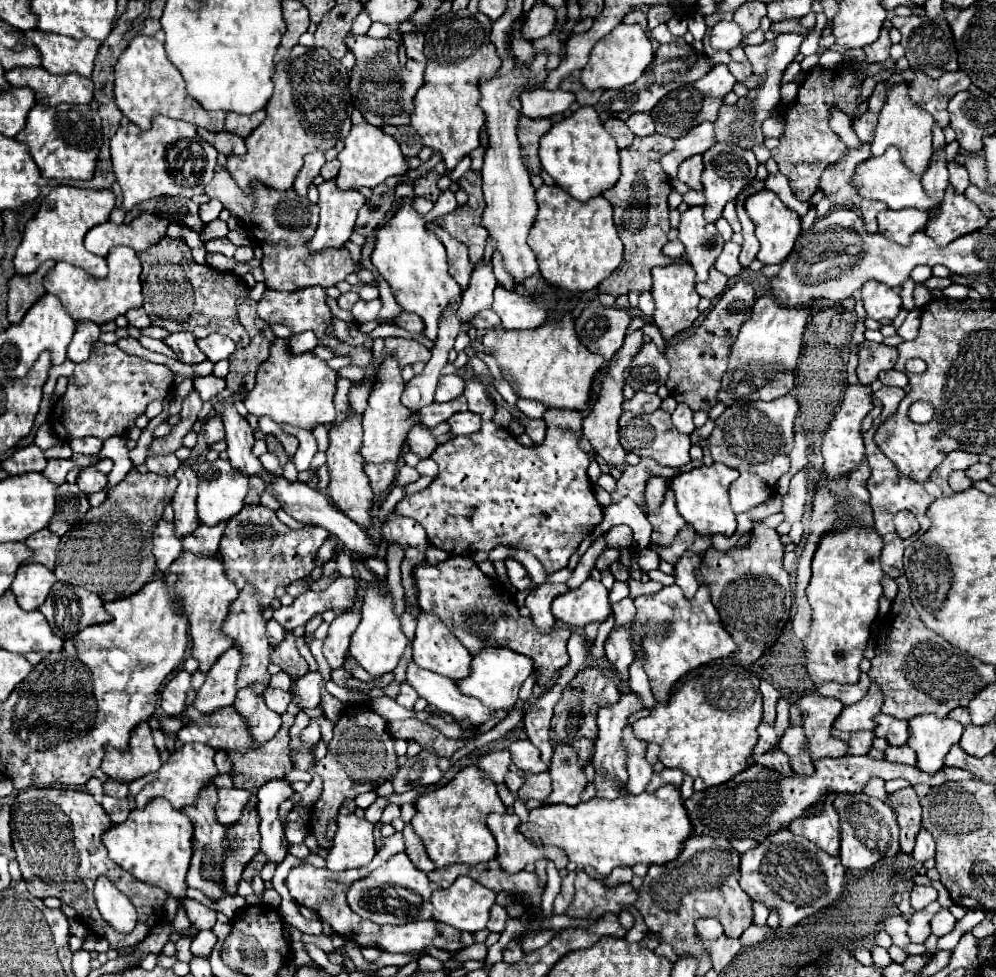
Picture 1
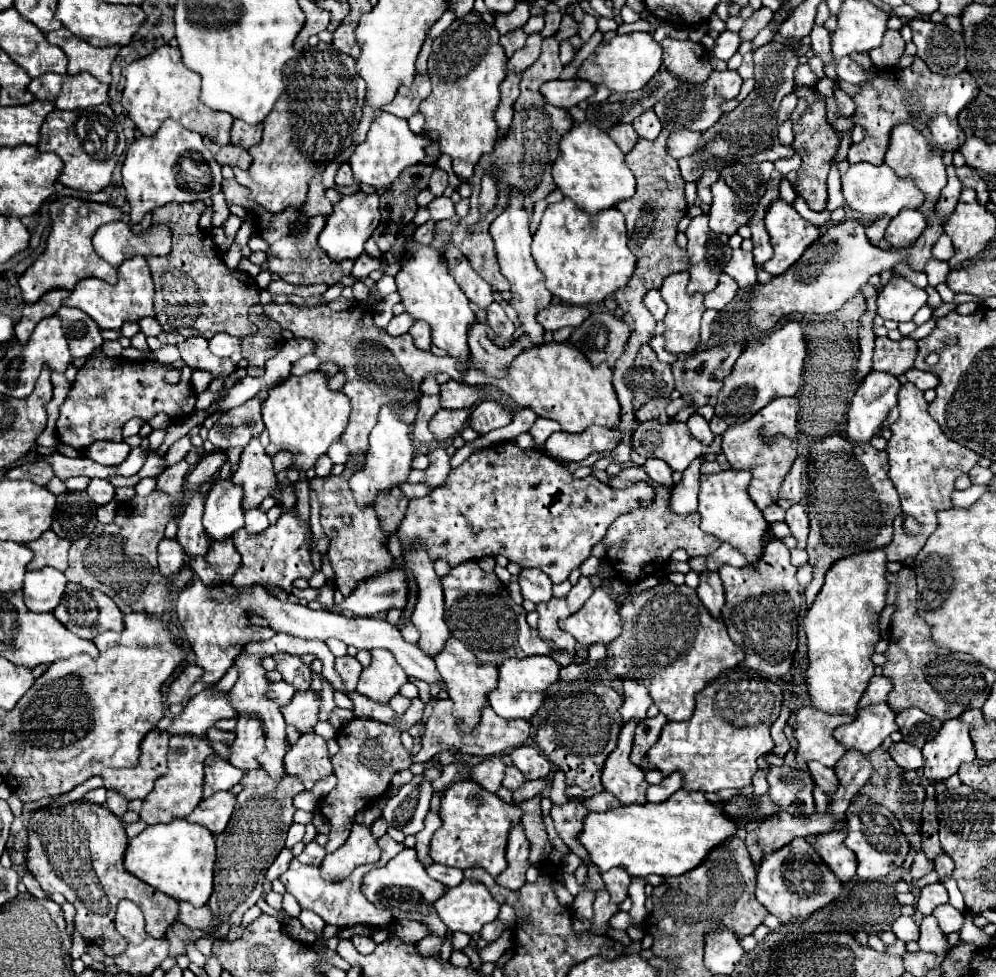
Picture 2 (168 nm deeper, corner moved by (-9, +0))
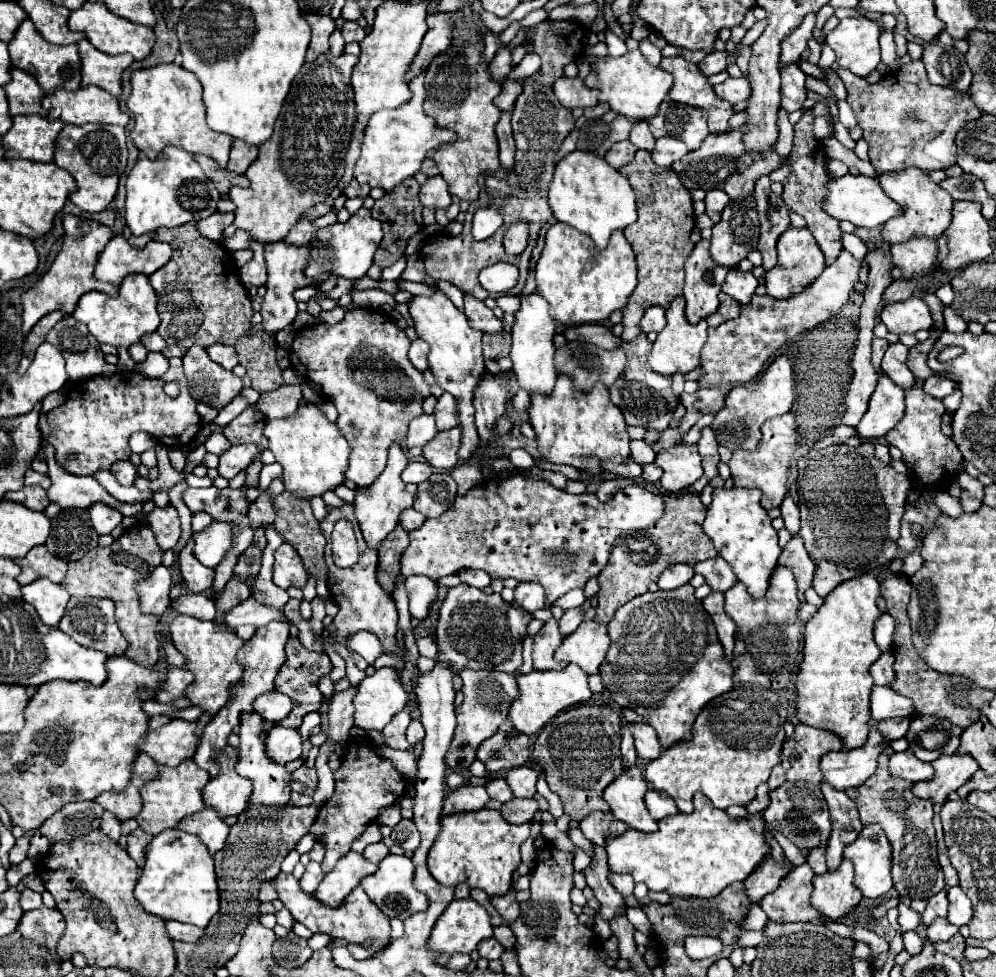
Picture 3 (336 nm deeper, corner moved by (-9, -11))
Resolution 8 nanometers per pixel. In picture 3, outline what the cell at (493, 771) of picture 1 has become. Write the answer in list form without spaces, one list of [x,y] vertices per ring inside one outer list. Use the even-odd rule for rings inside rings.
[[[461,785],[459,789],[451,791],[445,797],[445,805],[443,805],[441,815],[445,817],[445,815],[453,815],[457,811],[479,811],[485,807],[487,801],[489,801],[489,795],[483,785],[479,785],[479,787]]]

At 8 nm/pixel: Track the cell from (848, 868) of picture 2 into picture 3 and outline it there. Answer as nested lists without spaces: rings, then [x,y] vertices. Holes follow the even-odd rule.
[[[847,859],[841,863],[839,871],[827,871],[813,879],[811,905],[827,919],[847,917],[863,899],[863,895],[853,885],[853,867]]]

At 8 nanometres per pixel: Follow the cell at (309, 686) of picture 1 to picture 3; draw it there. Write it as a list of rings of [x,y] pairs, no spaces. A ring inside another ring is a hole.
[[[275,725],[265,741],[265,751],[267,757],[273,759],[275,763],[289,763],[301,757],[303,751],[303,743],[301,743],[301,735],[299,729],[285,729]]]

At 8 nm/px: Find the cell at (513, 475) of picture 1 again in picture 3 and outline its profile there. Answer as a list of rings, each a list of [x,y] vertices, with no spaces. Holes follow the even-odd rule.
[[[517,471],[507,479],[495,477],[487,481],[487,487],[473,487],[467,495],[455,499],[453,509],[437,519],[427,519],[423,527],[411,531],[411,545],[403,553],[401,575],[425,575],[431,579],[441,579],[457,573],[459,569],[483,569],[491,579],[513,577],[517,581],[539,583],[545,589],[547,605],[553,605],[563,593],[583,589],[591,577],[597,577],[603,571],[617,535],[627,529],[645,529],[661,515],[661,495],[655,495],[641,485],[629,485],[607,503],[601,503],[595,495],[569,495],[567,491],[559,491],[545,481],[535,481],[527,473]]]

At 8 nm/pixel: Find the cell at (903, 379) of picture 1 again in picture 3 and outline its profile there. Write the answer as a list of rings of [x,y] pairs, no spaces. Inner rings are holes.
[[[933,375],[931,379],[925,381],[923,389],[925,389],[929,395],[935,395],[935,397],[943,399],[943,397],[951,395],[951,393],[957,389],[957,385],[955,385],[955,381],[947,379],[945,375]]]

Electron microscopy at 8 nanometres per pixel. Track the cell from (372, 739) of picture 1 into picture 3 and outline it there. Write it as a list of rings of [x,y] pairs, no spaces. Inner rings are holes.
[[[355,741],[347,747],[343,763],[335,771],[335,793],[327,803],[323,803],[315,823],[309,829],[325,847],[325,859],[321,863],[325,873],[329,873],[335,863],[349,853],[351,843],[363,835],[367,825],[377,819],[383,807],[397,803],[405,795],[405,787],[407,781],[403,775],[393,767],[391,761],[377,755],[373,745]]]

